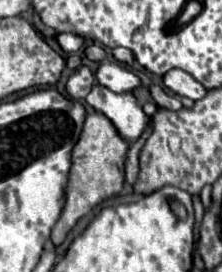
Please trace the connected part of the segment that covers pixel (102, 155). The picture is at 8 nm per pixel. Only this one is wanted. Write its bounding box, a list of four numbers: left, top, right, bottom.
[51,112,131,246]

